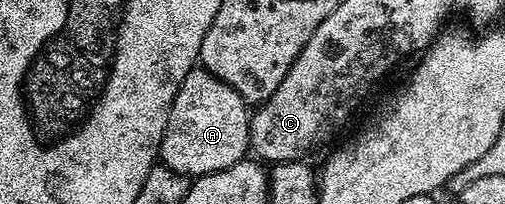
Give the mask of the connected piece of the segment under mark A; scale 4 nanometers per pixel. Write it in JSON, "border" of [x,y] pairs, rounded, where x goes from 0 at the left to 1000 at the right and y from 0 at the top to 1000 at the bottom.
{"border":[[[384,333],[362,373],[354,451],[335,534],[331,627],[315,740],[317,789],[331,824],[368,863],[396,863],[457,824],[495,750],[495,525],[442,392],[414,343]]]}

